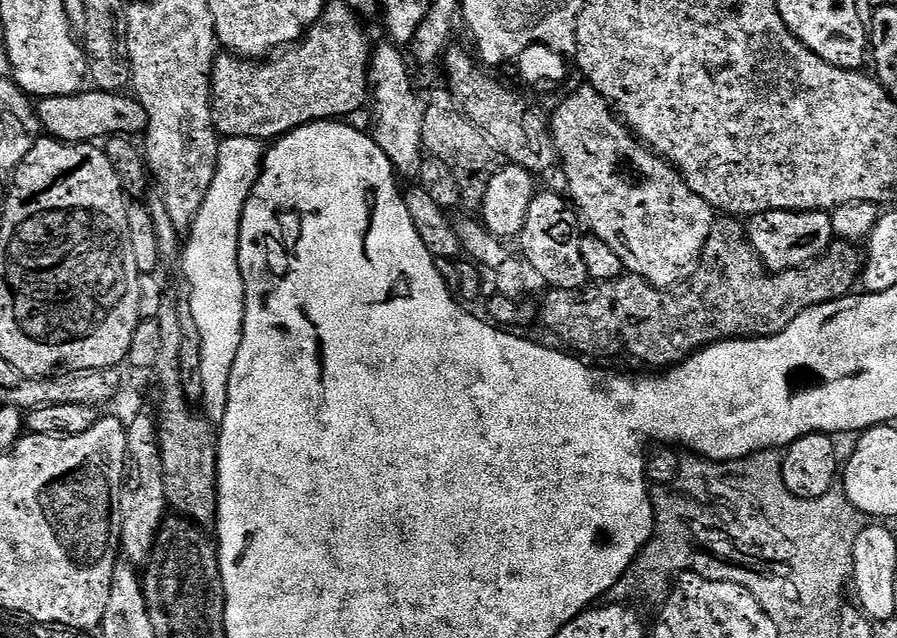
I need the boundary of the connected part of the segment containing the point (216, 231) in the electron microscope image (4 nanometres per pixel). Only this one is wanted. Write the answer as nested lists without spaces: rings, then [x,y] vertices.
[[[233,136],[221,139],[214,182],[210,182],[210,190],[206,190],[206,202],[202,202],[202,210],[198,210],[182,248],[184,276],[189,288],[186,308],[194,314],[200,335],[198,381],[204,395],[202,411],[214,422],[224,418],[230,370],[234,370],[234,358],[238,358],[238,346],[242,346],[244,337],[244,283],[238,266],[240,223],[242,210],[263,169],[265,155],[265,141]]]

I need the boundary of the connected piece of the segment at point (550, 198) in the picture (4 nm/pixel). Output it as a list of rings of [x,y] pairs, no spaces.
[[[541,191],[530,202],[530,210],[526,210],[526,222],[522,226],[518,243],[519,251],[526,261],[527,267],[532,268],[552,288],[582,288],[589,283],[586,262],[582,262],[582,250],[580,249],[580,236],[572,233],[572,227],[578,221],[578,212],[575,207],[563,195],[556,192]]]

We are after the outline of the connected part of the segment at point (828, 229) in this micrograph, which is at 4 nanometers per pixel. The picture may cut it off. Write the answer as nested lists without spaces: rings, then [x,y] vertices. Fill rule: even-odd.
[[[774,210],[760,212],[751,217],[746,224],[746,239],[755,250],[756,255],[766,265],[767,271],[787,272],[800,268],[816,259],[833,243],[832,217],[827,211],[787,212]]]

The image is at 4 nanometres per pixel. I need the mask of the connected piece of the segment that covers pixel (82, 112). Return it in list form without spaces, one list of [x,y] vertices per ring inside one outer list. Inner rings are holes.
[[[97,88],[75,92],[73,96],[43,97],[35,105],[35,110],[41,129],[51,139],[63,140],[66,144],[96,142],[98,138],[102,140],[113,135],[138,136],[148,126],[148,115],[140,100],[128,94],[104,92]]]

